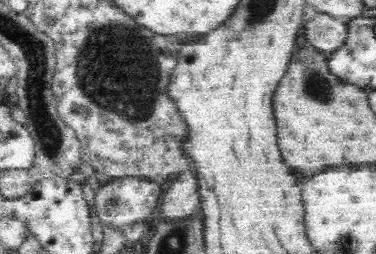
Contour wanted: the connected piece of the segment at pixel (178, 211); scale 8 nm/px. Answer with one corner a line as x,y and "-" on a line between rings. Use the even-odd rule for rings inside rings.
192,167
181,171
159,201
164,217
187,217
200,205
199,177

